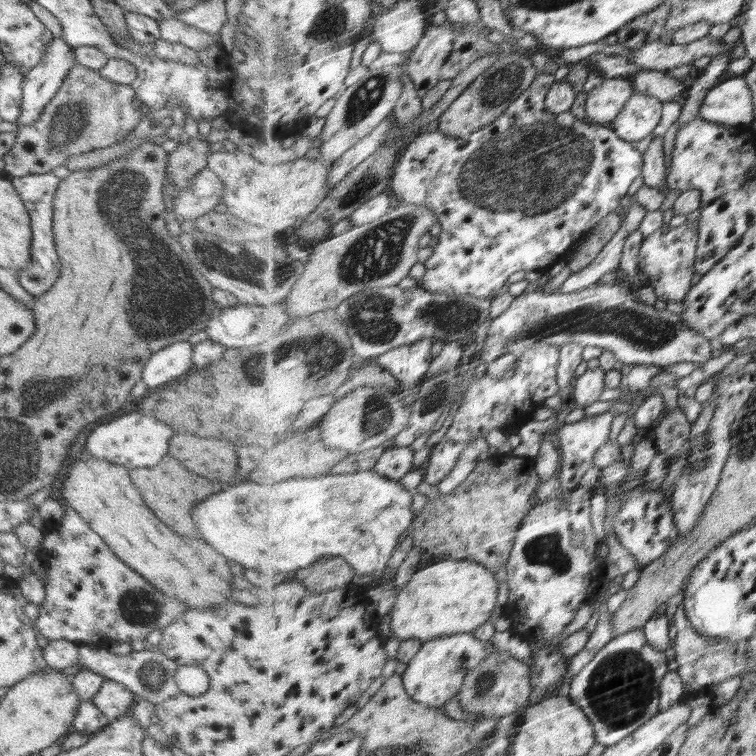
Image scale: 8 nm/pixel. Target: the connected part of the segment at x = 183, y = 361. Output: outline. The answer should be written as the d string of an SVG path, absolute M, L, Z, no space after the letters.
M176 341L153 352L144 365L141 380L147 390L175 381L193 366L193 347L188 341Z

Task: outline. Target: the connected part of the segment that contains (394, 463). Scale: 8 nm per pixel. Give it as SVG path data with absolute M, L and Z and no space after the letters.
M391 447L383 453L374 470L400 481L416 469L414 465L416 451L414 447Z

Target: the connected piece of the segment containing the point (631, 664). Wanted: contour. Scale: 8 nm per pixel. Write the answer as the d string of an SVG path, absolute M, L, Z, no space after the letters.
M636 629L627 632L624 636L610 640L609 644L600 651L598 656L582 672L575 676L567 689L570 698L577 702L586 711L593 721L597 732L597 741L606 746L614 746L632 736L639 728L649 723L661 712L661 686L665 676L670 672L668 664L672 655L658 651L650 644L645 630Z

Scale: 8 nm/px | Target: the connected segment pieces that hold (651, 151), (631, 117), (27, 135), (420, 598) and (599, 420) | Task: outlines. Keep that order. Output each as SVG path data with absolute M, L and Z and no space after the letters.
M664 137L653 139L649 149L645 153L645 168L643 178L645 184L652 188L657 188L660 192L670 191L668 184L669 176L666 177L668 166L666 166L666 152L664 152Z
M636 93L621 116L612 122L612 128L624 140L636 142L654 134L660 126L664 102L645 93Z
M74 62L73 68L68 70L68 75L62 81L60 89L50 103L44 108L37 121L17 130L16 140L12 148L3 156L6 166L4 170L12 177L24 177L53 173L57 167L66 166L68 158L97 148L116 144L121 138L131 133L140 122L142 104L136 96L131 85L116 84L98 74L98 71L82 68Z
M464 559L462 562L458 562L458 560L446 560L446 562L437 562L433 564L434 566L424 567L424 570L420 568L419 572L416 573L412 582L406 586L406 588L400 590L400 595L398 595L398 600L396 606L393 608L390 615L392 615L392 629L393 633L398 640L404 642L404 640L410 639L422 639L425 643L430 642L431 640L445 637L448 635L456 635L462 632L474 633L481 626L484 626L490 620L494 620L496 614L498 613L499 606L499 597L501 596L501 584L498 582L497 574L492 572L492 570L486 568L481 562L472 560L472 559Z
M610 409L604 414L587 417L581 421L564 424L558 428L555 439L558 440L563 458L563 465L558 470L559 478L561 478L561 490L564 492L571 491L582 484L584 474L595 466L594 460L596 460L598 451L609 441L612 424L620 414L621 412L618 409Z

